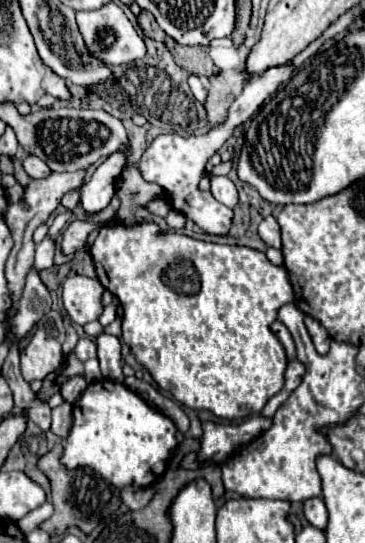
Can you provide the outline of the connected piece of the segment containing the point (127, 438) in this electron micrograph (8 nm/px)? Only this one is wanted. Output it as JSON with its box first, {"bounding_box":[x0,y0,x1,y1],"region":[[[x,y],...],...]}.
{"bounding_box":[62,379,174,487],"region":[[[102,379],[90,383],[74,403],[74,425],[64,445],[62,463],[68,469],[90,467],[114,487],[148,487],[162,477],[174,449],[174,423],[162,411],[148,405],[124,383]]]}

